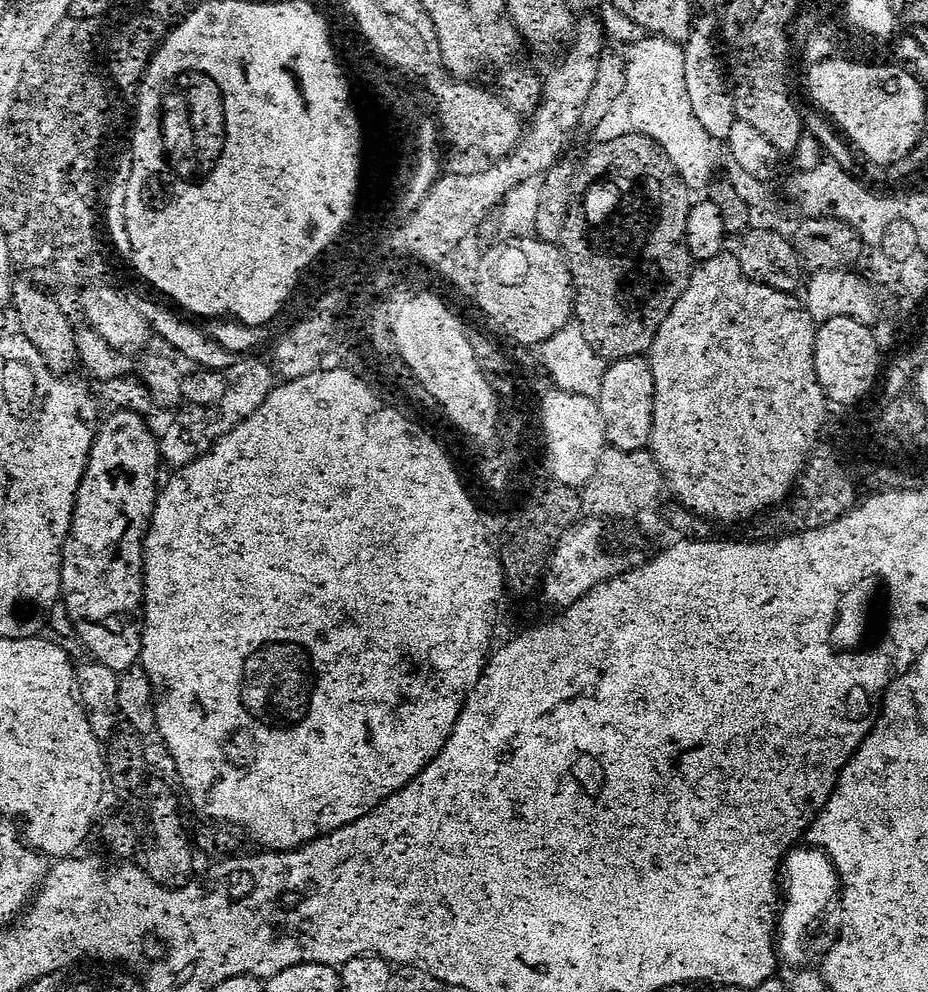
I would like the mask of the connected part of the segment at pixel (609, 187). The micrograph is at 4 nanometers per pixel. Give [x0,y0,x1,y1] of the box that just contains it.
[558,130,694,362]

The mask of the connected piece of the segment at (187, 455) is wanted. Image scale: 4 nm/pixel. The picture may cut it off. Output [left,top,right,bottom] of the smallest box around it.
[159,364,273,470]

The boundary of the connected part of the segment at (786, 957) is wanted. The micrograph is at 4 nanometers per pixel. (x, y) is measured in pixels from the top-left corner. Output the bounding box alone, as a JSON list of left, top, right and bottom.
[776,846,839,966]

